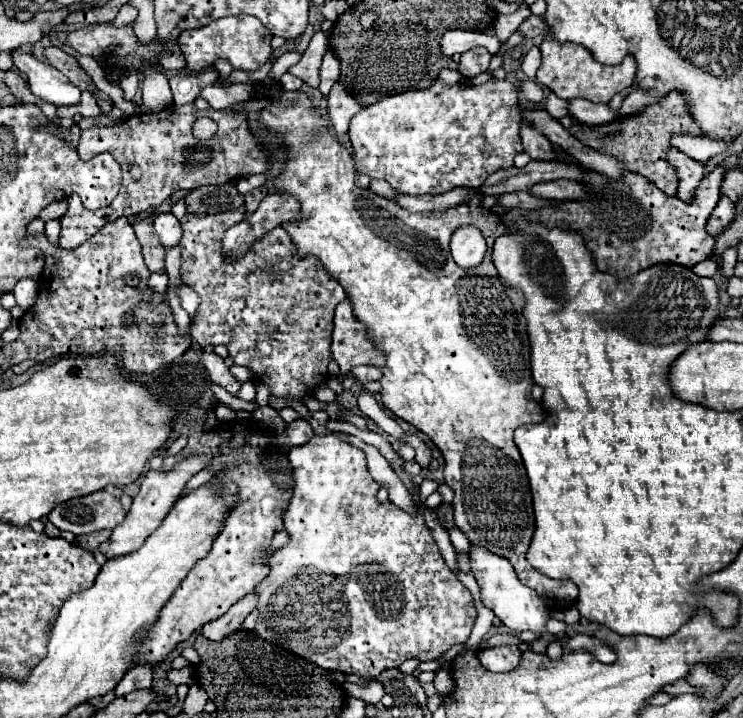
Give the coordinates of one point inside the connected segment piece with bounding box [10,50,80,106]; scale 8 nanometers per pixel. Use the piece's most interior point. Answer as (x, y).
(46, 82)

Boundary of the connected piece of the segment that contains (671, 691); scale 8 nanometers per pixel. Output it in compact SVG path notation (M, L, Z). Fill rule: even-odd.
M682 679L682 680L675 681L670 685L665 686L662 689L662 691L666 692L671 696L678 696L684 693L696 693L698 692L698 688L694 686L690 686L690 684L686 682L686 680Z

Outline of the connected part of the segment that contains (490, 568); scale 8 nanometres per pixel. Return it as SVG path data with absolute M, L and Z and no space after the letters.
M470 546L468 556L470 556L470 570L482 592L482 602L486 604L486 608L490 608L500 618L500 622L504 626L508 626L516 634L524 632L524 630L540 632L546 626L550 614L548 614L542 598L532 588L524 586L518 580L512 564L506 558L492 554L482 546Z

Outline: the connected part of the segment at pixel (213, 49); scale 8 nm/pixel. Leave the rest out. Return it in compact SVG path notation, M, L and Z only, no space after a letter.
M238 14L238 16L218 18L212 24L198 30L186 30L180 34L178 44L186 56L188 70L200 72L202 68L210 68L216 58L226 58L236 70L240 70L242 66L246 66L246 50L272 50L270 40L272 32L268 32L268 28L258 18L248 14Z

